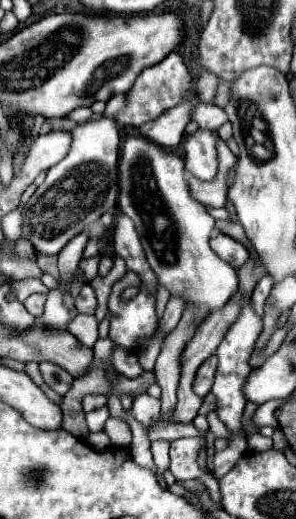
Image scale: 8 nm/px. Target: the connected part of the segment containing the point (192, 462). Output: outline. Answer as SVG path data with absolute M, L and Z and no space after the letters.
M191 437L191 439L177 439L171 441L171 465L169 471L179 481L199 479L207 487L211 499L219 503L219 485L217 479L209 473L207 465L199 465L199 453L207 449L205 437Z

